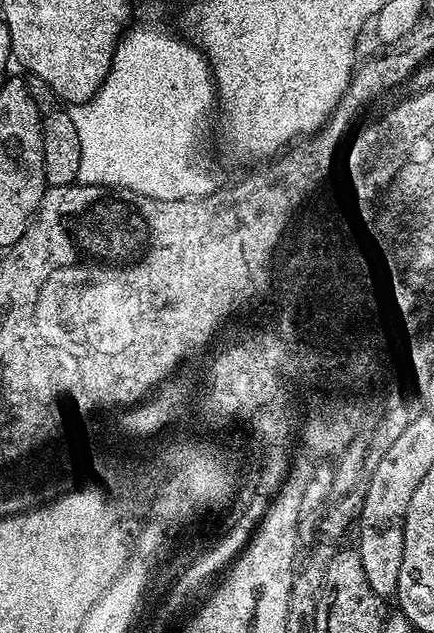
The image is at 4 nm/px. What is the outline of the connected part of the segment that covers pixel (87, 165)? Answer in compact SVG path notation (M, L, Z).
M136 22L119 38L110 71L98 91L87 102L69 107L80 136L78 182L131 190L156 200L202 198L216 189L206 155L210 117L216 114L210 63L193 41L185 42L168 27Z

